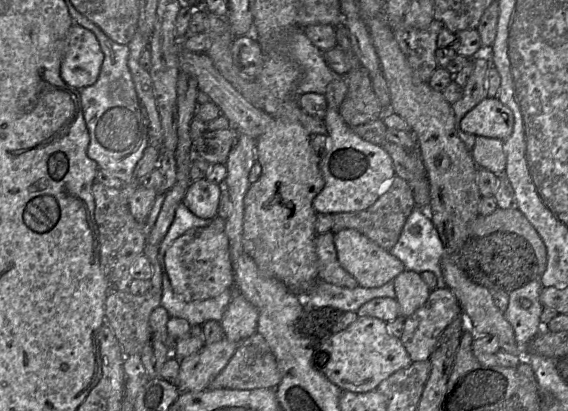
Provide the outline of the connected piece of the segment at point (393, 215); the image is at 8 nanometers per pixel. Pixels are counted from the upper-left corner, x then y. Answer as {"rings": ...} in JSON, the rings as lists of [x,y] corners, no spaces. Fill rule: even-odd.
{"rings":[[[395,175],[388,184],[387,190],[366,210],[333,214],[331,231],[335,234],[344,229],[355,229],[389,251],[397,243],[407,218],[415,208],[413,192],[408,182]]]}

